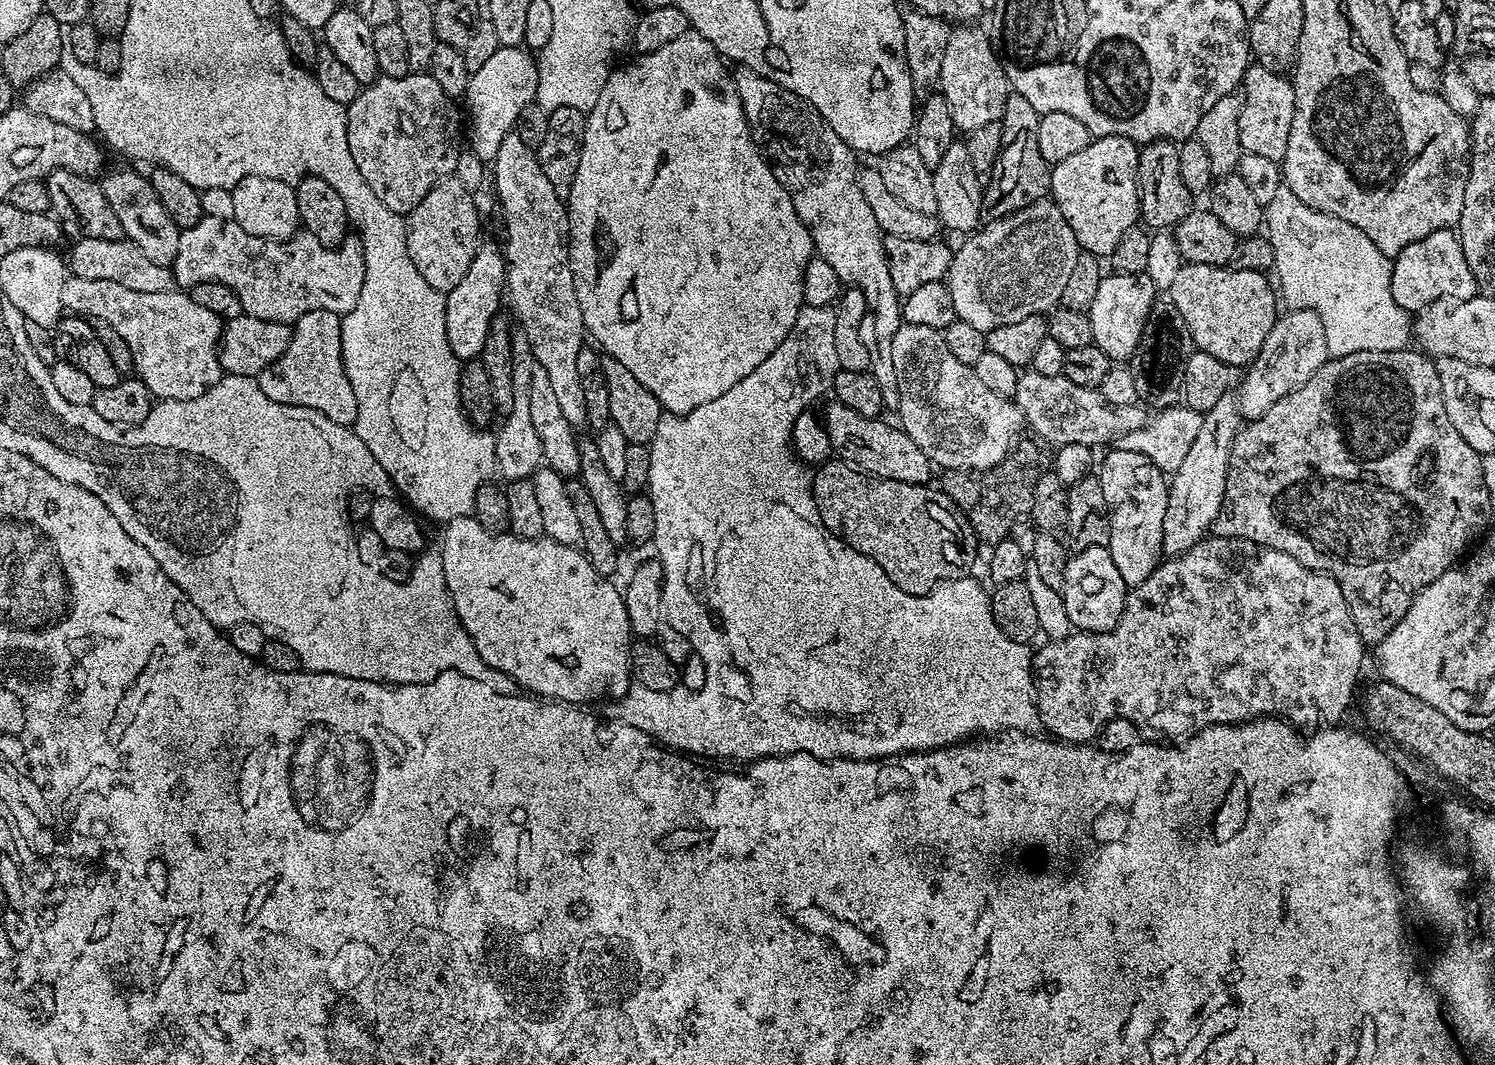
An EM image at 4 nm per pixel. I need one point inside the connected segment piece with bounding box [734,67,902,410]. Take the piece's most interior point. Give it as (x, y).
(817, 169)

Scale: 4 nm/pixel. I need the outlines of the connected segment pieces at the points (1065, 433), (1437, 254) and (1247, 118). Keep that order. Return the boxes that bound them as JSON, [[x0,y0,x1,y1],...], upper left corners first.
[[1014,370,1150,446],[1392,228,1478,314],[1238,62,1294,162]]

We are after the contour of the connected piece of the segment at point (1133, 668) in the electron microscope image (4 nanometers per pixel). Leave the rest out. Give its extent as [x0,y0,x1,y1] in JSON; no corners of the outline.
[1030,534,1366,744]

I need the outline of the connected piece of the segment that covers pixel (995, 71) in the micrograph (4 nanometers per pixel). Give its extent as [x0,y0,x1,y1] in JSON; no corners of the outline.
[938,26,1010,134]

